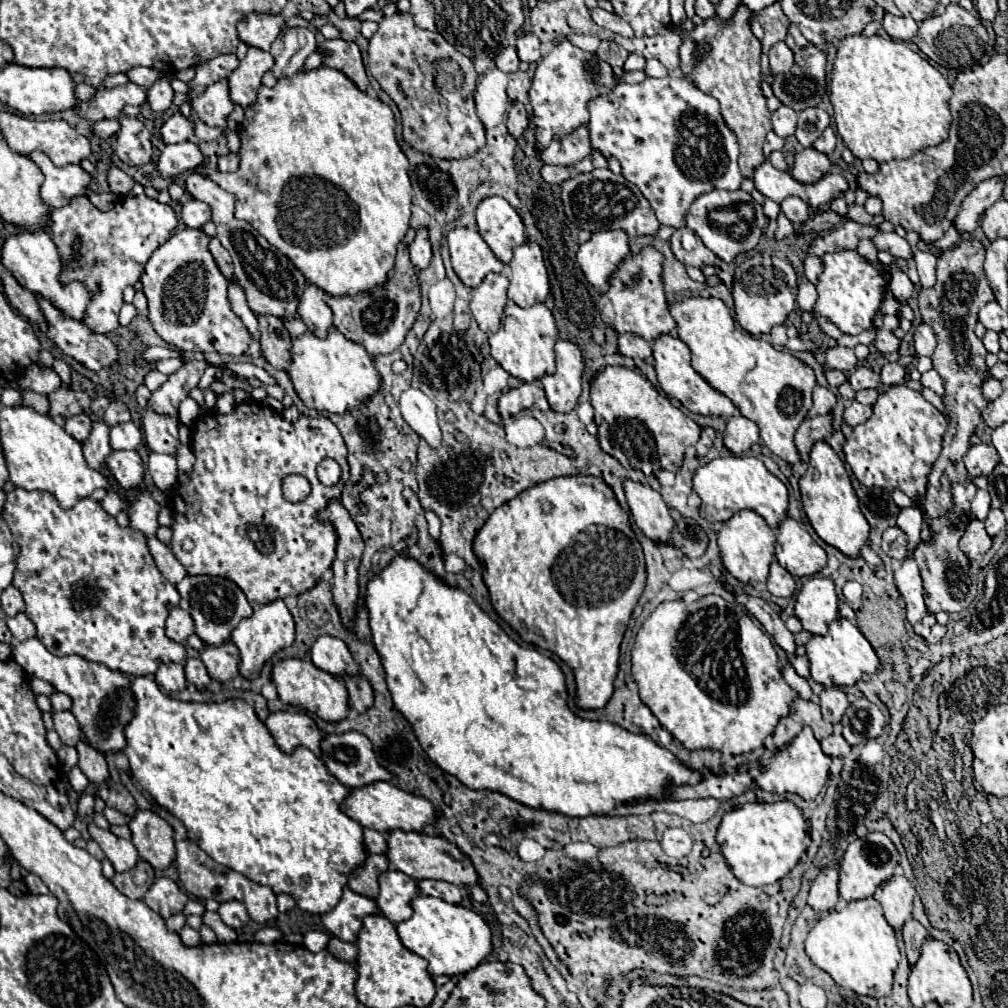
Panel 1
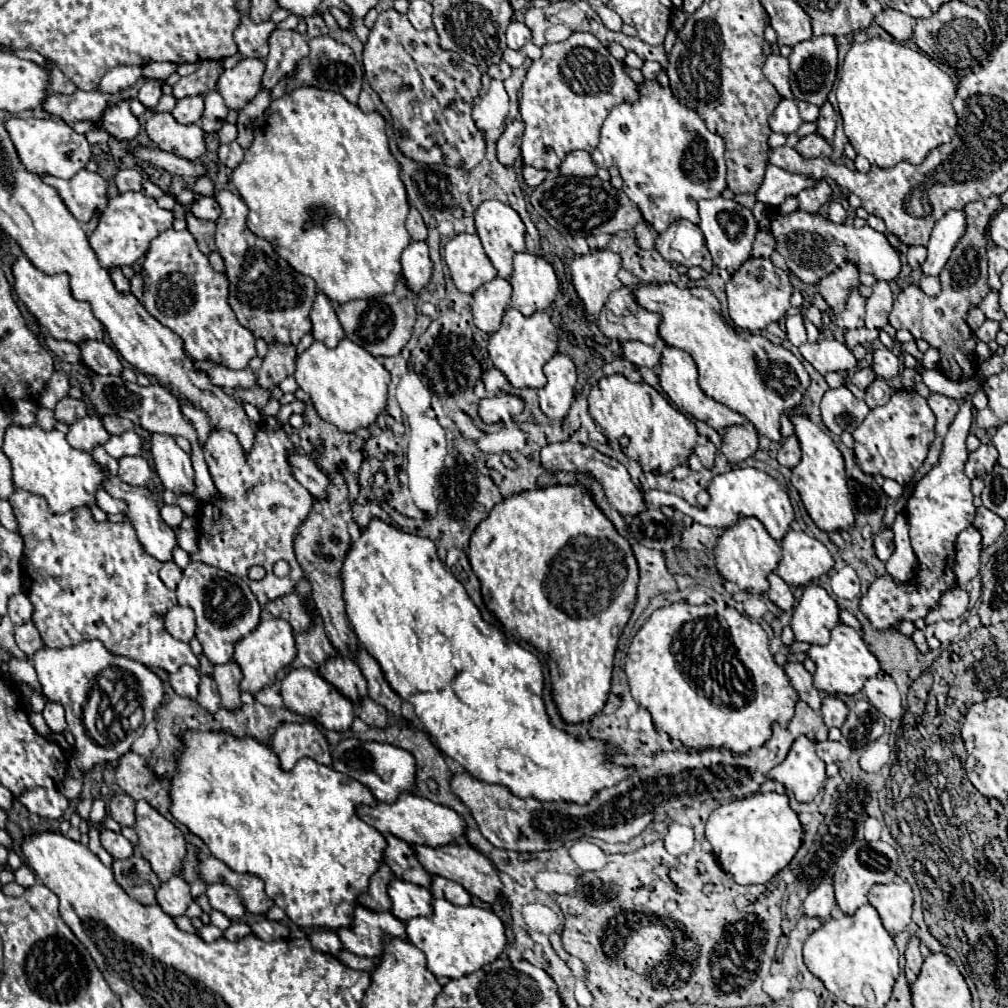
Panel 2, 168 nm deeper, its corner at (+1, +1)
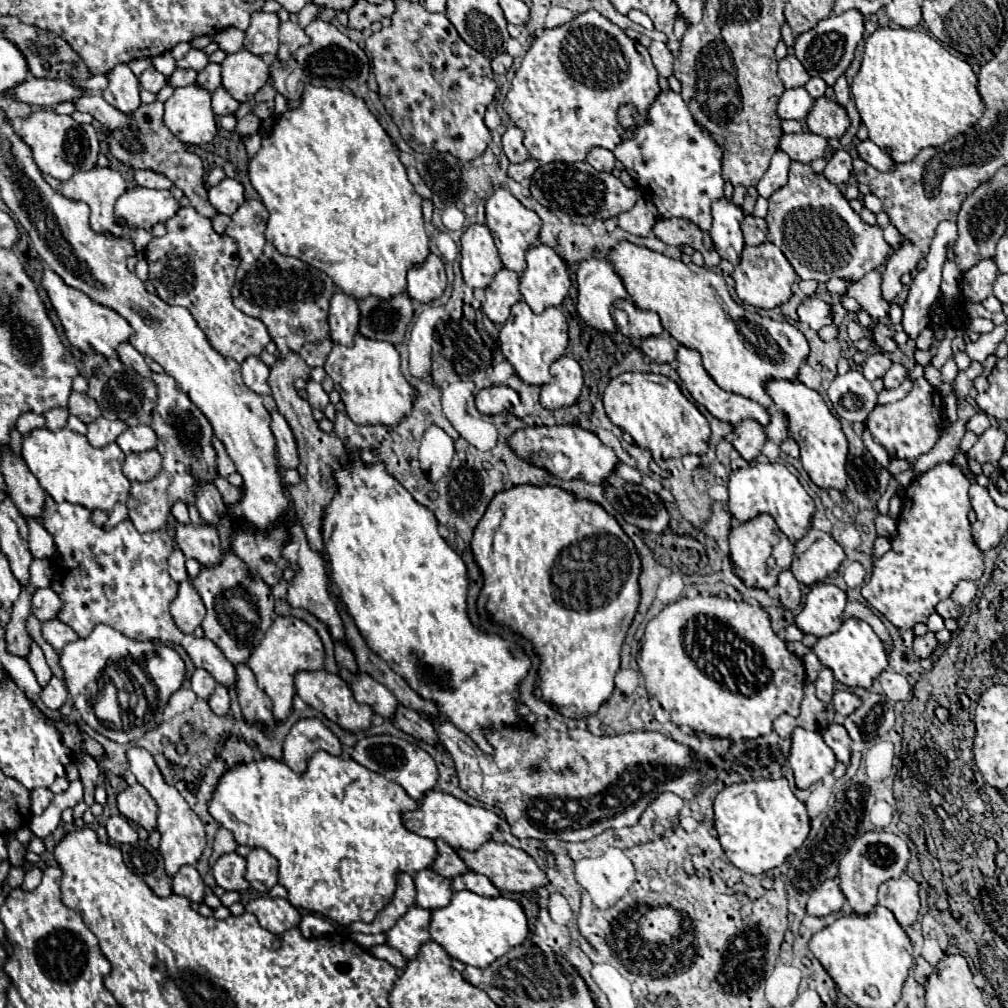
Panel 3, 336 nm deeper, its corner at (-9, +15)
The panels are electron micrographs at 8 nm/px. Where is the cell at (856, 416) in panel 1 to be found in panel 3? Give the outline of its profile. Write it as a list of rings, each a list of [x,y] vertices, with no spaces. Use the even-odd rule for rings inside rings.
[[[851,369],[845,375],[837,375],[827,389],[833,409],[847,421],[863,423],[875,409],[877,393],[861,371]]]

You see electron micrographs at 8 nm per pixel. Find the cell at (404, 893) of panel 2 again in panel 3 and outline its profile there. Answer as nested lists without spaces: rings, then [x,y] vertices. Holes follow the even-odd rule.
[[[423,869],[423,873],[415,875],[415,887],[417,887],[417,905],[429,911],[449,905],[453,895],[451,881],[439,877],[431,869]]]

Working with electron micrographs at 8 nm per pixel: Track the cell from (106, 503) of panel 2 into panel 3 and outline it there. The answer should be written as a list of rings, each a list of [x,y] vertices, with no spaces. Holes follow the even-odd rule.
[[[131,343],[119,345],[117,351],[119,351],[119,359],[123,361],[123,365],[135,369],[143,379],[153,381],[157,387],[157,405],[151,413],[149,427],[159,437],[157,451],[163,457],[163,469],[153,481],[131,483],[131,493],[127,499],[129,521],[135,525],[135,529],[139,533],[167,529],[173,503],[183,501],[185,505],[193,505],[199,485],[205,481],[213,483],[217,477],[213,429],[211,429],[211,423],[207,421],[207,417],[187,399],[187,395],[177,391],[175,381],[167,373],[153,373],[149,369],[149,365],[145,363],[143,355]]]

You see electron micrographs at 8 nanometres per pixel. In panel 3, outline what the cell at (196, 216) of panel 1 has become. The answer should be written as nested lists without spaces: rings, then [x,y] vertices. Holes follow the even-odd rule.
[[[225,179],[209,189],[209,201],[219,213],[233,215],[245,201],[245,189],[237,179]]]

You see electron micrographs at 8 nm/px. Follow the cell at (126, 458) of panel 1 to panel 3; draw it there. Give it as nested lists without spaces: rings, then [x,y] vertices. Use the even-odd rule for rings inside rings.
[[[151,449],[151,451],[127,455],[125,465],[123,465],[123,475],[125,475],[129,481],[145,483],[145,481],[151,481],[151,479],[159,473],[159,469],[161,469],[159,451]]]

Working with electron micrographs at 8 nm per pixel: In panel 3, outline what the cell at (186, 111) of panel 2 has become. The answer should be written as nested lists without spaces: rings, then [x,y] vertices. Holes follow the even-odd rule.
[[[209,63],[197,75],[197,85],[203,85],[207,91],[215,91],[221,85],[221,65],[219,63]]]

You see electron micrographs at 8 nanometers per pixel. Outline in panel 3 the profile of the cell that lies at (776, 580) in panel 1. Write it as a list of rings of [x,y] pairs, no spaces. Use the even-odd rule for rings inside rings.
[[[783,571],[779,575],[777,589],[779,589],[779,601],[781,601],[783,609],[793,611],[793,609],[797,609],[801,605],[801,585],[793,577],[791,571]]]

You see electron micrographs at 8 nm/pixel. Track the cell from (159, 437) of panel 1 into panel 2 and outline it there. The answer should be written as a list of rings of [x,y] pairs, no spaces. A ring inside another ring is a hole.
[[[155,433],[151,435],[151,453],[157,475],[163,485],[175,493],[193,493],[193,467],[185,451],[179,449],[175,437]]]

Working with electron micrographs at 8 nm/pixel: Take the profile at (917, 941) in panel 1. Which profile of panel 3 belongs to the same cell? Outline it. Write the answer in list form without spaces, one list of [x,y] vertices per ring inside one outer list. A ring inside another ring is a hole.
[[[917,957],[917,967],[915,967],[915,979],[921,983],[921,985],[925,985],[927,983],[927,979],[929,979],[929,975],[933,973],[933,967],[923,959],[923,957]]]

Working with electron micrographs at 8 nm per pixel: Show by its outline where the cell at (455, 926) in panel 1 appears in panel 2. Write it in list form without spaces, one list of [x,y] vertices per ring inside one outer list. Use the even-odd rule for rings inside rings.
[[[435,899],[433,913],[429,917],[415,917],[407,921],[405,931],[407,939],[425,953],[427,969],[435,977],[449,979],[459,979],[461,975],[479,971],[483,965],[495,961],[507,943],[503,921],[493,911],[473,905],[459,907],[447,899]]]

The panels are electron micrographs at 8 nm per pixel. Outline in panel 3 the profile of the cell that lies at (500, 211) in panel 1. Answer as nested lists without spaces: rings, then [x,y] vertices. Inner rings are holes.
[[[497,189],[485,203],[485,215],[487,215],[487,227],[495,239],[495,247],[499,251],[499,257],[503,261],[505,269],[511,269],[515,273],[525,271],[525,253],[527,249],[537,241],[539,229],[541,229],[541,219],[535,211],[527,209],[517,201],[509,191]]]

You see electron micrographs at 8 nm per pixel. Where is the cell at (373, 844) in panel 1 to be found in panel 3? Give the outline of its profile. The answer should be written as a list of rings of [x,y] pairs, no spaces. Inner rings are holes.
[[[435,841],[437,849],[439,849],[439,857],[435,859],[435,865],[431,867],[435,873],[453,879],[457,875],[463,875],[469,871],[469,867],[463,863],[463,859],[457,855],[457,851],[453,847],[449,847],[445,841]]]

